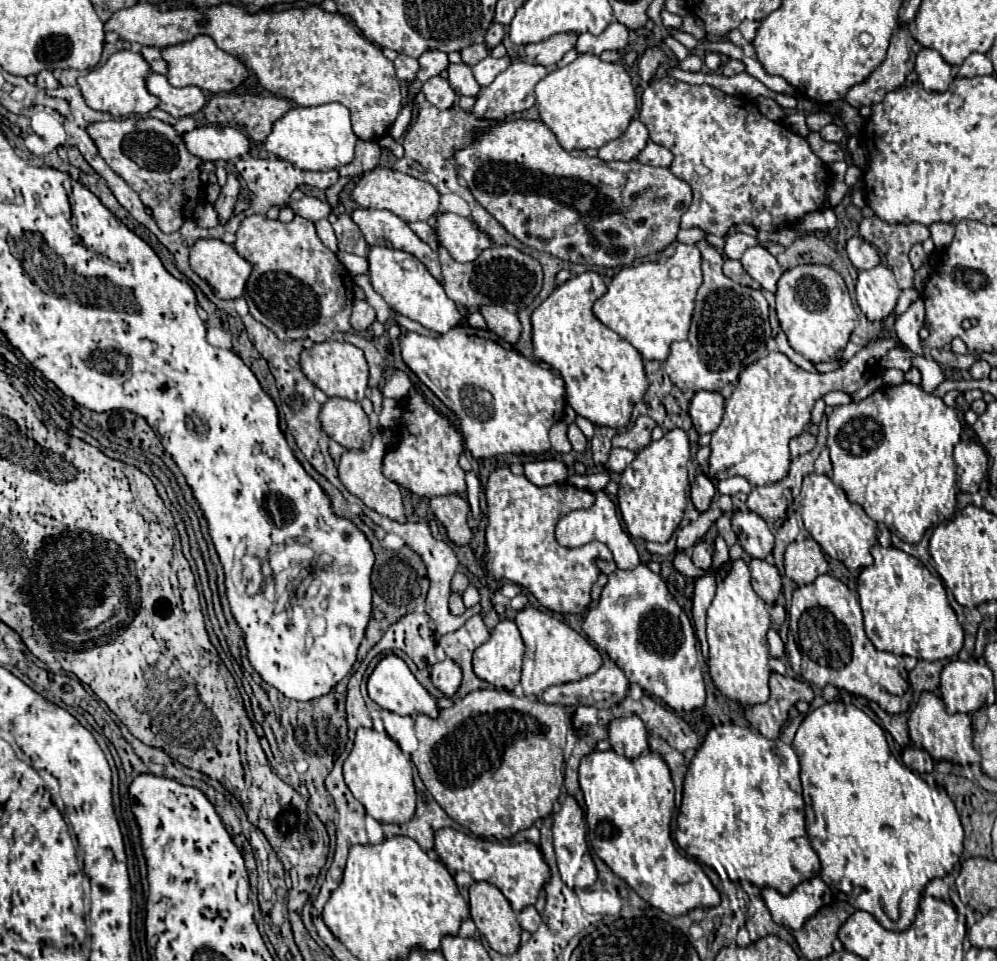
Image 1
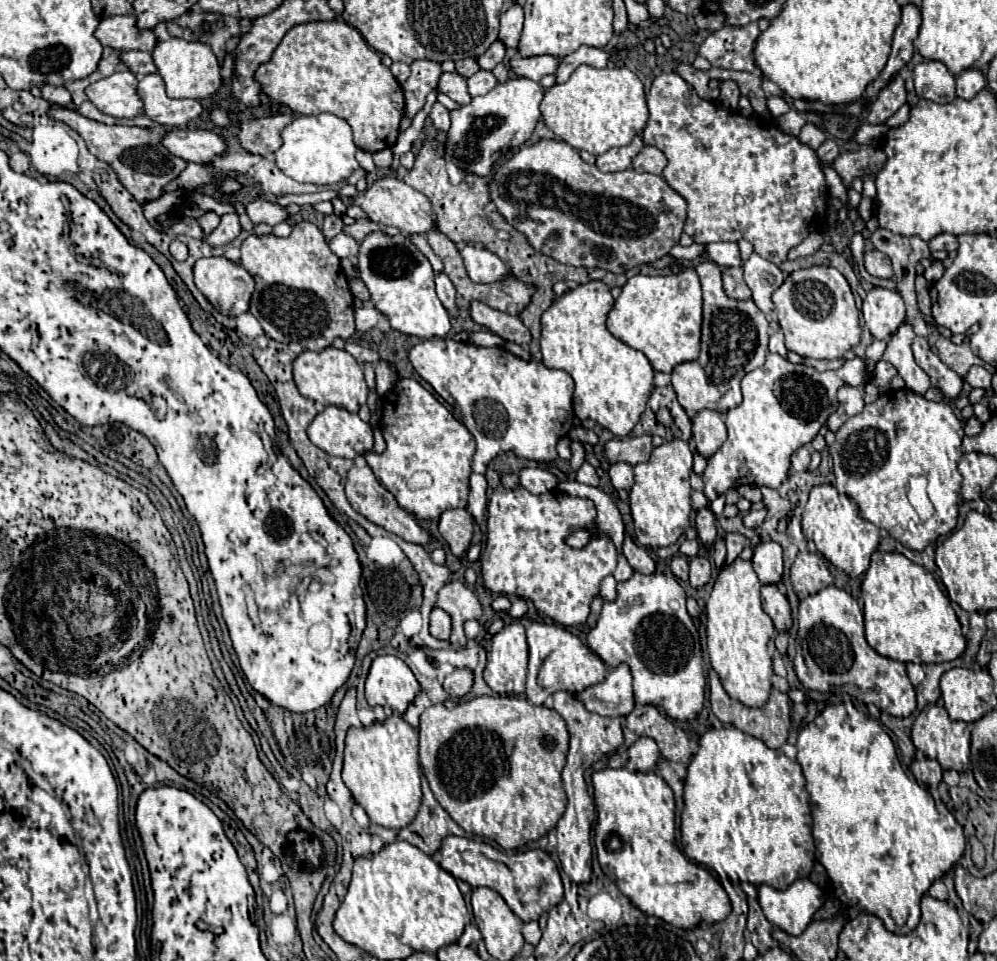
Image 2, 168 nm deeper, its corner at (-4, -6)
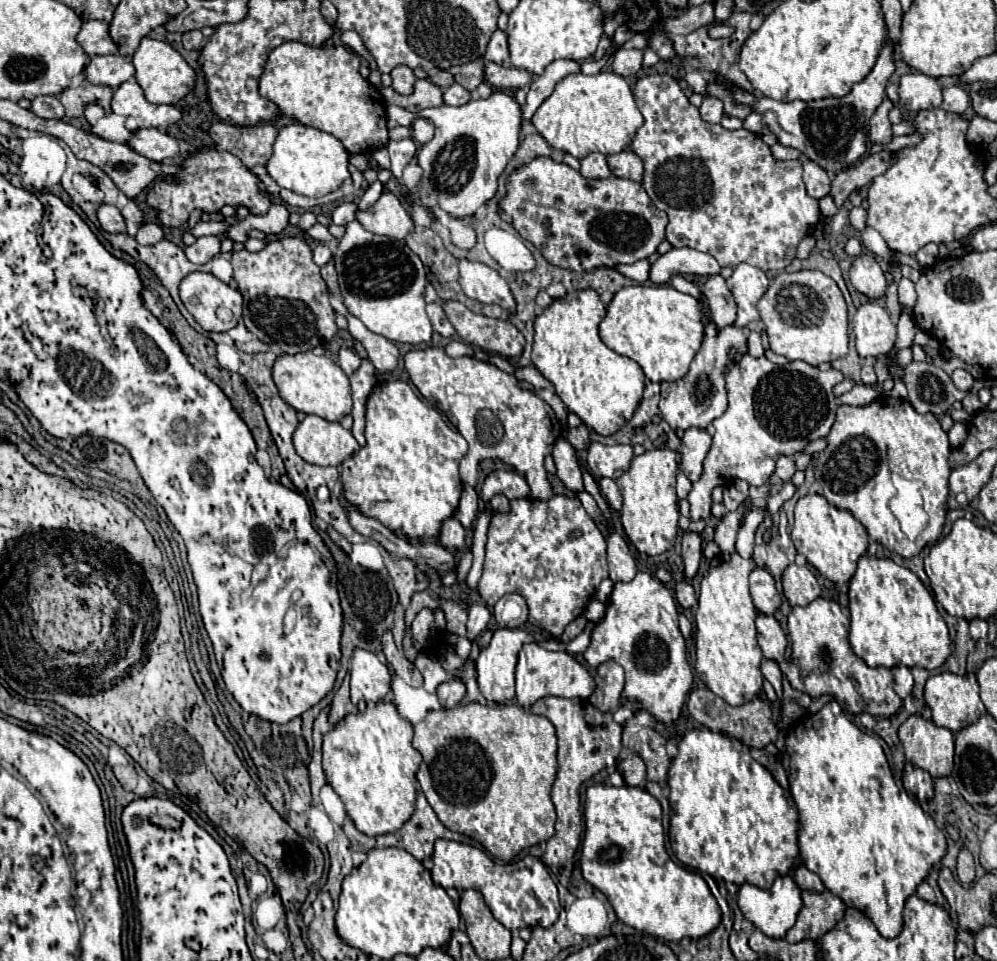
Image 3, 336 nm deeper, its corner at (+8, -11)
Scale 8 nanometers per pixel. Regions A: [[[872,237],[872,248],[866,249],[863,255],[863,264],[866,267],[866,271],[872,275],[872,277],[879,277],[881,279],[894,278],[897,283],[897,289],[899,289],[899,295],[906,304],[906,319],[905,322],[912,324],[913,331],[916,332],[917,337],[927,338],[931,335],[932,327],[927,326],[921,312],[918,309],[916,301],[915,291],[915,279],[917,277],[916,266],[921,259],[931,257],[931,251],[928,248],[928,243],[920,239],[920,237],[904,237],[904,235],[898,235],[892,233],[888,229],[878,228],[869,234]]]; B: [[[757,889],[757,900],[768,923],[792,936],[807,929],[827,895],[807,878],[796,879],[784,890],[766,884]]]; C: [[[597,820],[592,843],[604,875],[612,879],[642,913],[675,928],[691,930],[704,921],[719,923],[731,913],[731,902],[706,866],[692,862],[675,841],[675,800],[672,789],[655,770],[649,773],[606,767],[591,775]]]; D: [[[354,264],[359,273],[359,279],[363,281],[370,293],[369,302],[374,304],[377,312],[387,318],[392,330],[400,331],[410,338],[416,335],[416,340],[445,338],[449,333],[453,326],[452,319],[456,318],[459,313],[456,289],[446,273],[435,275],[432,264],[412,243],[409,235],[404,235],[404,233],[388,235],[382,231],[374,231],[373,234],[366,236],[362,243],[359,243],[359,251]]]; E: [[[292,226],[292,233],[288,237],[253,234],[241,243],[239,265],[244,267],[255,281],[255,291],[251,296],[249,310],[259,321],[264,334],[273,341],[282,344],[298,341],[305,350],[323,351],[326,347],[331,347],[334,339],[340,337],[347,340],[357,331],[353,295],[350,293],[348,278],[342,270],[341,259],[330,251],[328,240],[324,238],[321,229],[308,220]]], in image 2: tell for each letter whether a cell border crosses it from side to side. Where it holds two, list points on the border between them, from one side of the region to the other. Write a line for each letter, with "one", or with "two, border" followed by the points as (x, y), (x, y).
A: two, border (871, 248), (877, 249), (887, 256), (892, 265), (893, 277)
B: one
C: one
D: two, border (435, 275), (434, 290), (451, 319)
E: one

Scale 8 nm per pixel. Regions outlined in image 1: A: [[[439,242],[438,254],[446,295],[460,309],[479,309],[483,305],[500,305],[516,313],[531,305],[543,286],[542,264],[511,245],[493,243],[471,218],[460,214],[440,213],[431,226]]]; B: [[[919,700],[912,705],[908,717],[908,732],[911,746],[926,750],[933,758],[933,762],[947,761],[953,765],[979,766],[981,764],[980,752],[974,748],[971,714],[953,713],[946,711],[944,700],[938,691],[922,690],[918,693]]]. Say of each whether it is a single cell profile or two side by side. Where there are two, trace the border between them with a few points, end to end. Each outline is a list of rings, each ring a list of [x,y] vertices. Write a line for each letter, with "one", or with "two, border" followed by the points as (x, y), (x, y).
A: two, border (491, 242), (474, 260), (469, 262), (459, 262), (442, 246), (439, 246)
B: one

